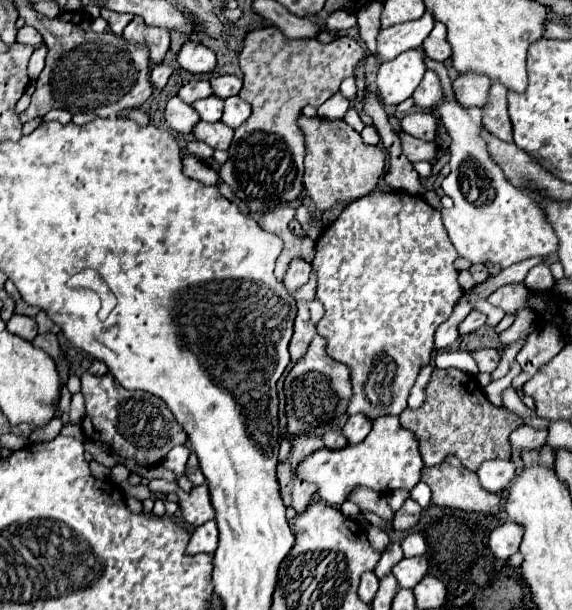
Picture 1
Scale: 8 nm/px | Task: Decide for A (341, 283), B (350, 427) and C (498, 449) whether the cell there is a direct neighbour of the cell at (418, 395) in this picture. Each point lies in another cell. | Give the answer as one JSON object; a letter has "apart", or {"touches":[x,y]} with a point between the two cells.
{"A":{"touches":[413,383]},"B":"apart","C":{"touches":[425,393]}}

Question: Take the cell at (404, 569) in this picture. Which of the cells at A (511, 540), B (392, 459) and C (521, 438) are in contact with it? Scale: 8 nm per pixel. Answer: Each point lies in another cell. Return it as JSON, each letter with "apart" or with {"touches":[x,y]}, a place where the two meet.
{"A":"apart","B":"apart","C":"apart"}

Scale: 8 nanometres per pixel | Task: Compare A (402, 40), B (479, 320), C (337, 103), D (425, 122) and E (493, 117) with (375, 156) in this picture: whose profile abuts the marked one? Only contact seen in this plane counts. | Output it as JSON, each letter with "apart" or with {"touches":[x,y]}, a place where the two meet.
{"A":"apart","B":"apart","C":{"touches":[329,119]},"D":"apart","E":"apart"}

